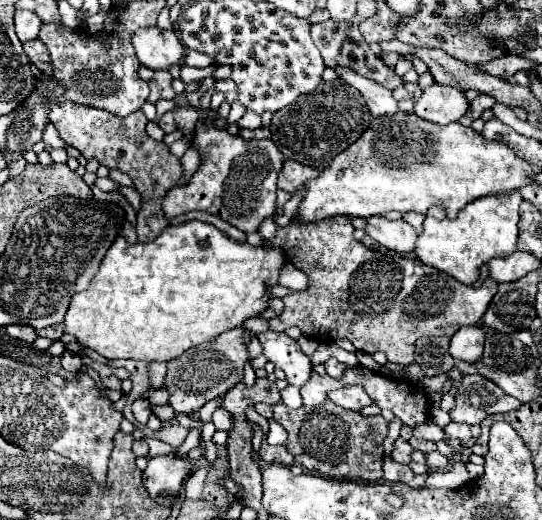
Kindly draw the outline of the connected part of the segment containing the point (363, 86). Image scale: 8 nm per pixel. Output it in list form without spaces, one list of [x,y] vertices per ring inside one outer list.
[[[338,71],[338,75],[346,83],[354,85],[364,95],[364,99],[368,103],[368,109],[374,117],[384,117],[384,115],[396,115],[398,113],[398,101],[394,99],[390,89],[386,89],[386,87],[378,85],[376,81],[370,81],[370,79],[362,77],[354,71]]]

